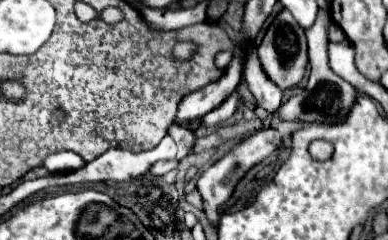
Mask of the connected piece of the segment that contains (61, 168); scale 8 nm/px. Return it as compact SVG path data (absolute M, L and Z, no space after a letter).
M57 152L57 156L49 156L43 166L49 172L73 172L77 168L83 168L85 160L81 160L81 156L75 152Z

